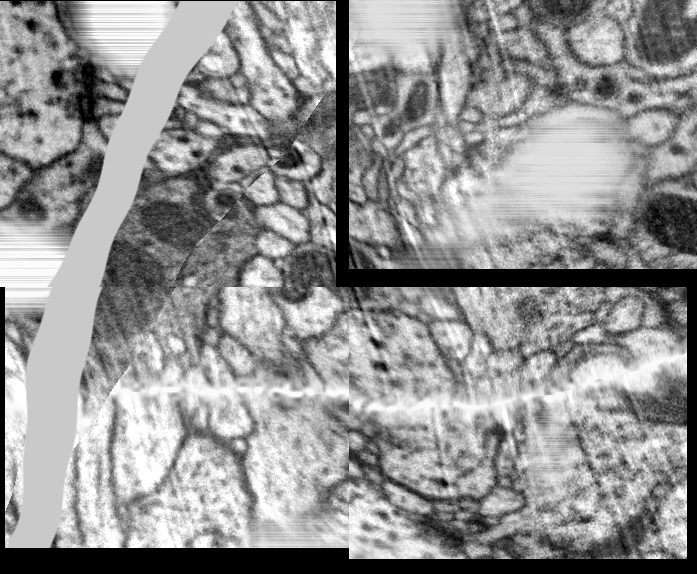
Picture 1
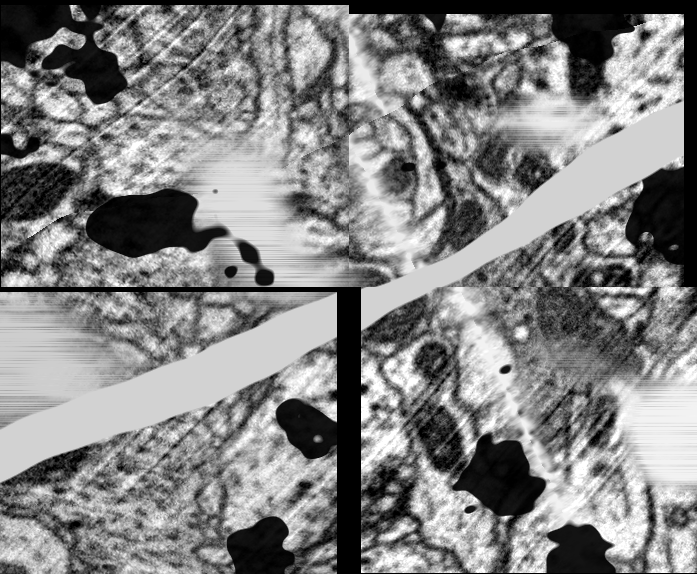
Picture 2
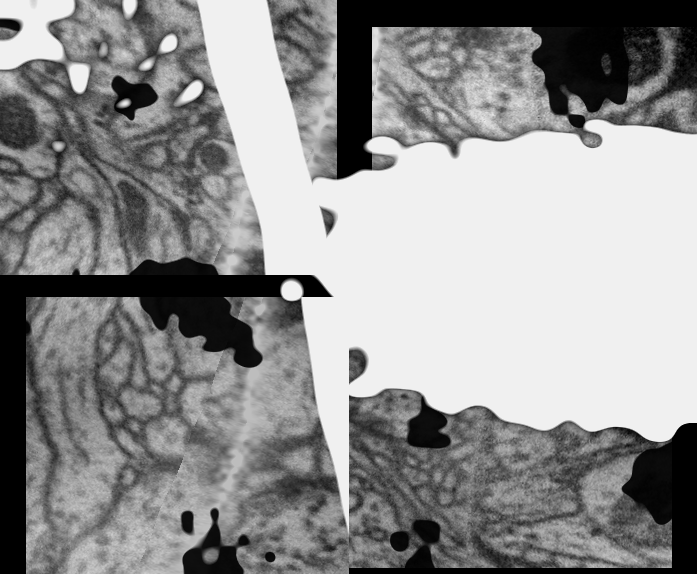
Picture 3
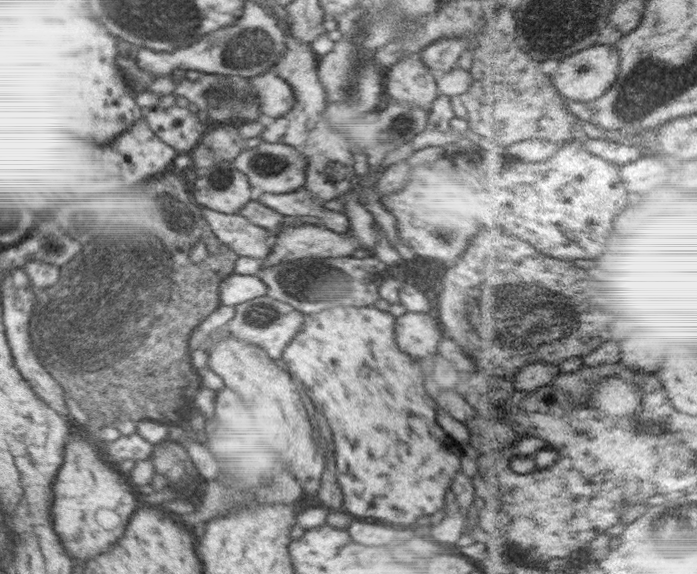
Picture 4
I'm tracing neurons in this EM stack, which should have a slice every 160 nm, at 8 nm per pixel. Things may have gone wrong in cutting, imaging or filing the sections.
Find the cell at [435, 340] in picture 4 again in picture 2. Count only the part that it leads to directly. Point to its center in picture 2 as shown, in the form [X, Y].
[212, 323]

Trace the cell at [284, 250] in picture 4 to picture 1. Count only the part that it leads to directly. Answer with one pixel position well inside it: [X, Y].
[370, 224]

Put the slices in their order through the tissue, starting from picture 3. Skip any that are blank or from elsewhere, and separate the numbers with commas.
3, 2, 1, 4

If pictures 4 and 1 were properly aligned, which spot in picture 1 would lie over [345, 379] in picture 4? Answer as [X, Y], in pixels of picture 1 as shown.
[360, 385]

